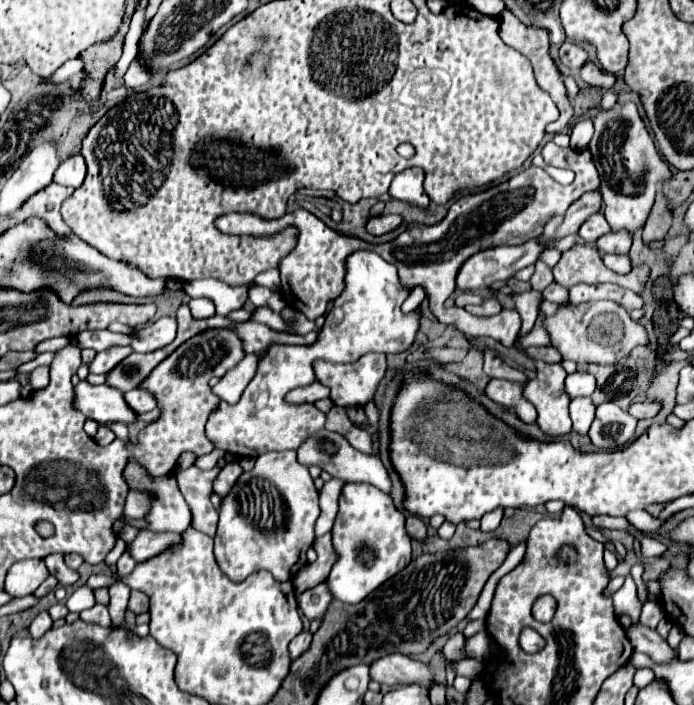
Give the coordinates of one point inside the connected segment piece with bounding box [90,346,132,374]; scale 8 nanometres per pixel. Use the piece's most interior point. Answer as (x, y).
(105, 361)

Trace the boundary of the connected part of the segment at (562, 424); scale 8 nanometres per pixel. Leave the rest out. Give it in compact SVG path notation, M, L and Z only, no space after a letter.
M533 360L537 367L537 377L527 383L525 399L529 399L539 417L537 425L547 435L565 435L571 431L571 417L569 417L569 395L565 393L565 377L567 373L561 369L559 363L547 364Z

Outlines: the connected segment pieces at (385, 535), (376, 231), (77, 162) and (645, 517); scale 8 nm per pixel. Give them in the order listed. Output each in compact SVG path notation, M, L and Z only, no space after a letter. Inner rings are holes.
M345 483L343 491L339 495L339 513L337 513L337 519L335 519L331 533L333 533L333 545L335 545L339 559L331 569L327 585L333 593L333 597L343 601L343 603L353 605L357 601L363 601L373 589L377 589L389 577L397 575L411 561L411 539L405 531L405 515L393 505L393 501L387 493L381 493L373 485Z
M381 215L381 217L373 217L367 221L367 231L371 235L385 235L393 229L397 229L401 225L403 217L401 215Z
M69 155L65 161L61 161L53 181L77 189L81 187L83 179L85 179L85 159L81 155Z
M635 509L629 515L625 515L629 525L633 525L635 529L645 529L645 531L657 531L663 527L663 523L657 517L651 517L647 511L643 509Z

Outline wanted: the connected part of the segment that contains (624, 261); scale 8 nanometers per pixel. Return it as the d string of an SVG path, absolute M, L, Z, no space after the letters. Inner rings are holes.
M601 255L603 263L617 271L617 273L629 273L631 271L631 257L629 255Z

